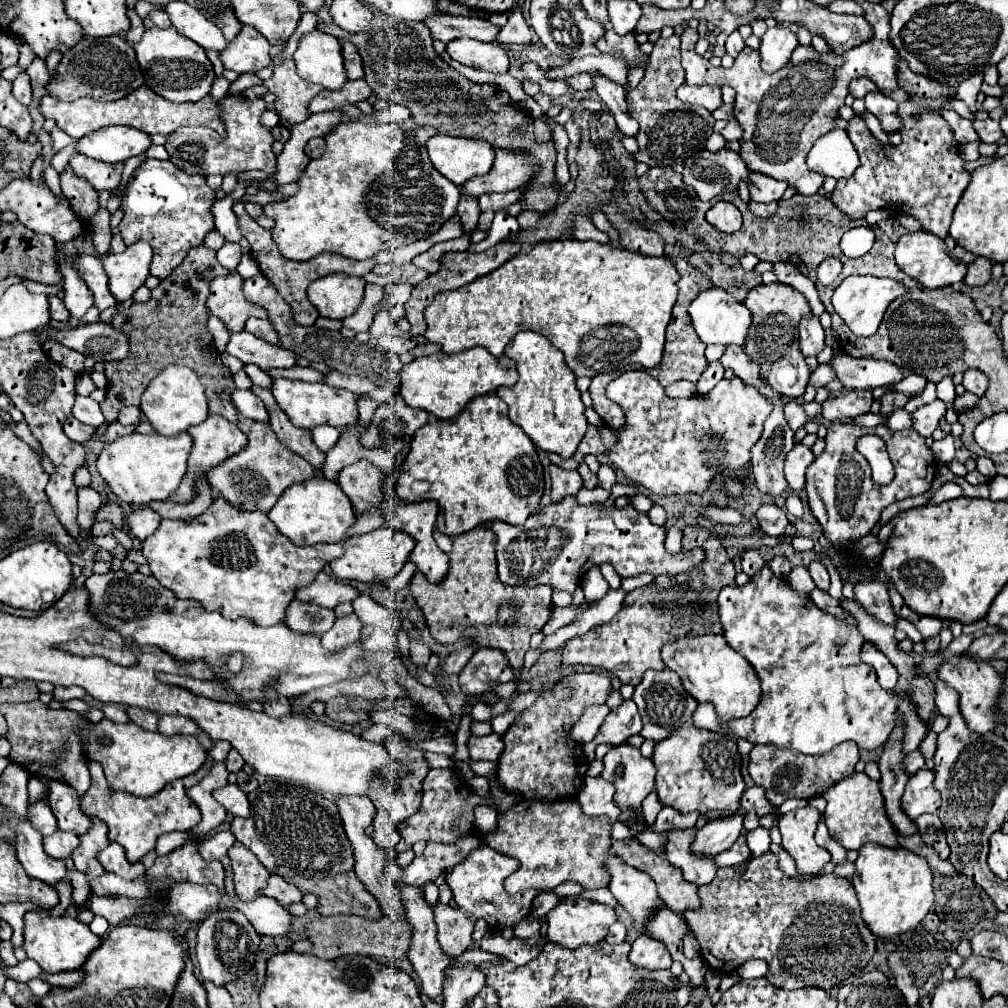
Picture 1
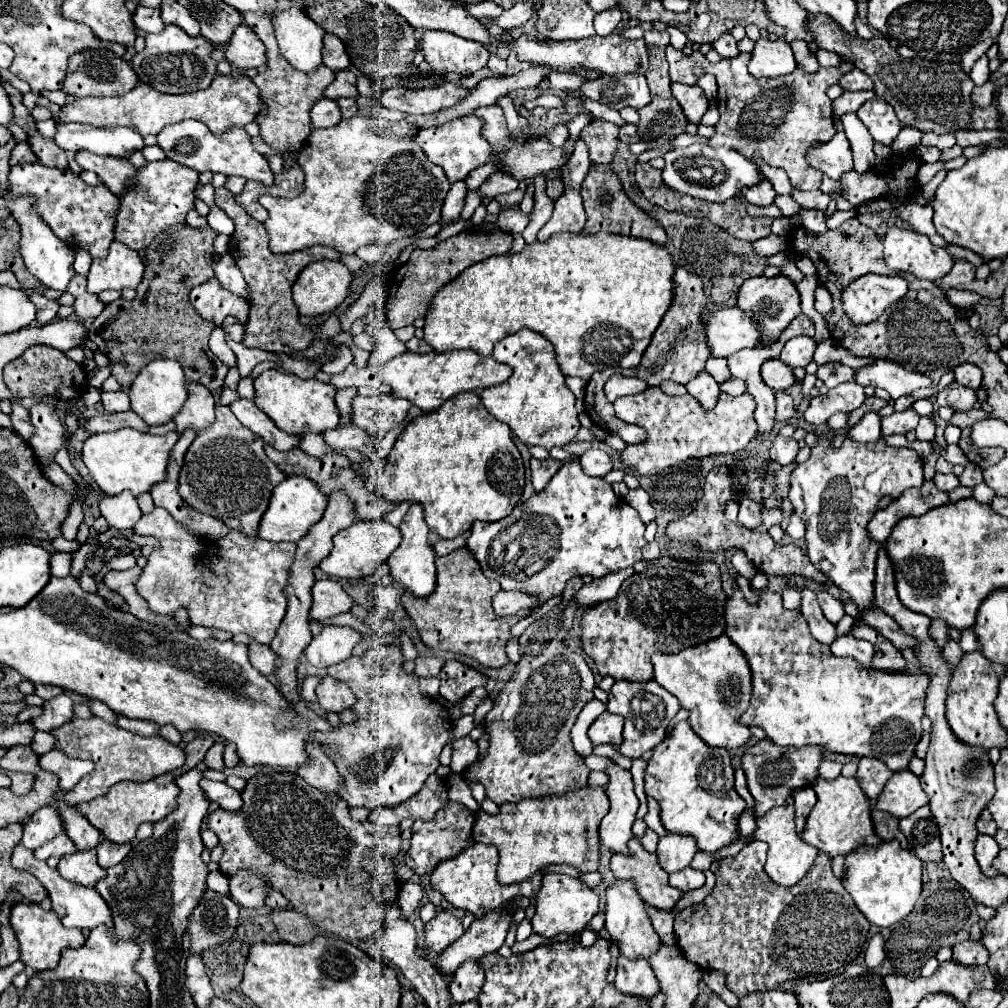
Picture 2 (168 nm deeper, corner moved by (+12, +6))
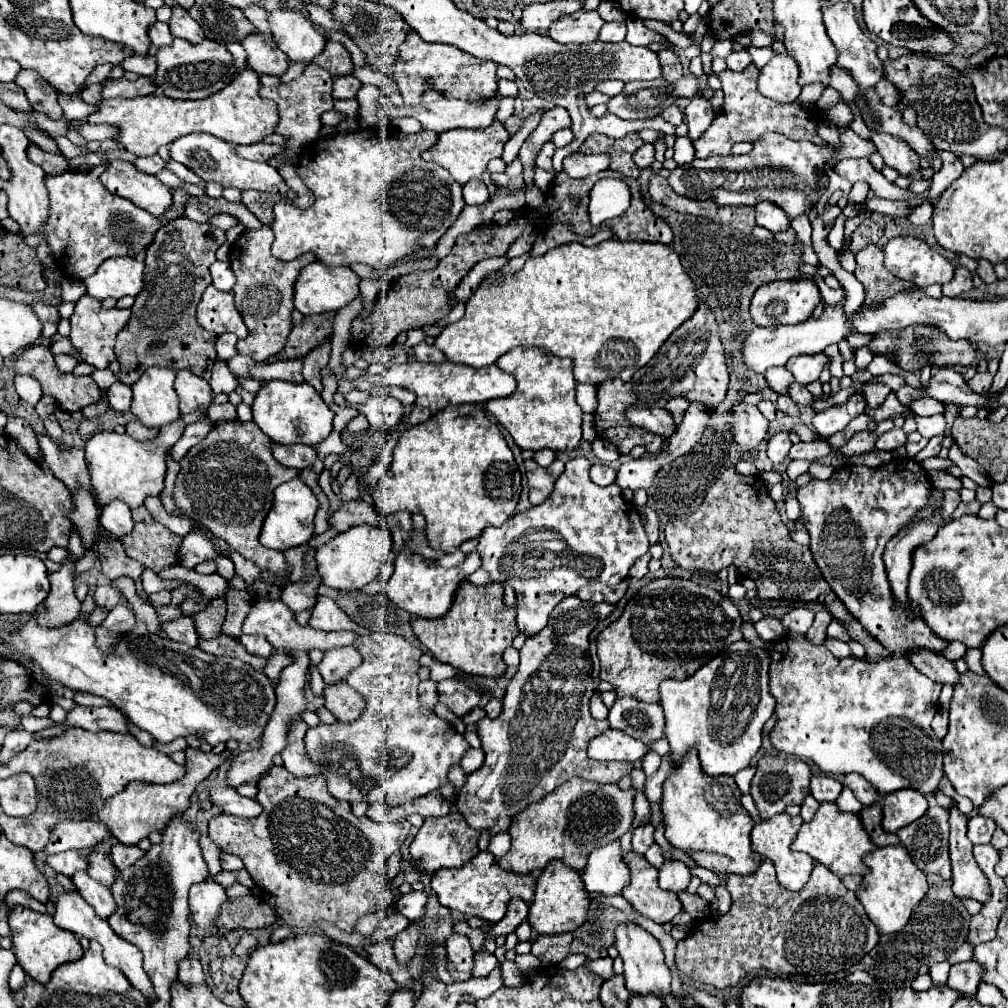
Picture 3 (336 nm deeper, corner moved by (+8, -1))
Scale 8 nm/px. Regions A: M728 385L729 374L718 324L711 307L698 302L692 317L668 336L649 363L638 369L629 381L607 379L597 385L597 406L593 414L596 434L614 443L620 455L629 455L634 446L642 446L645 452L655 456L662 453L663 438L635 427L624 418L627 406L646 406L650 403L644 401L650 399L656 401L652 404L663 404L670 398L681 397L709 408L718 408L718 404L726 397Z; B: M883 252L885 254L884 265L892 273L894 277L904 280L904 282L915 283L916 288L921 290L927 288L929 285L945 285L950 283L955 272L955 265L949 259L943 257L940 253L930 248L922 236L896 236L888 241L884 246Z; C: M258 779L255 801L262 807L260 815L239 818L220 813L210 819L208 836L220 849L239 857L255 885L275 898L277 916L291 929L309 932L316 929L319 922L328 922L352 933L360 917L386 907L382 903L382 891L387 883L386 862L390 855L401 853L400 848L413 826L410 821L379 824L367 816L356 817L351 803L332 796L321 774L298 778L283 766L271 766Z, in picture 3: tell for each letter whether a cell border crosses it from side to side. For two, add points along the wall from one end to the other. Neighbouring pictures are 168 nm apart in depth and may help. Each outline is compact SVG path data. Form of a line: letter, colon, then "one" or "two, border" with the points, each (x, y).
A: one
B: one
C: one

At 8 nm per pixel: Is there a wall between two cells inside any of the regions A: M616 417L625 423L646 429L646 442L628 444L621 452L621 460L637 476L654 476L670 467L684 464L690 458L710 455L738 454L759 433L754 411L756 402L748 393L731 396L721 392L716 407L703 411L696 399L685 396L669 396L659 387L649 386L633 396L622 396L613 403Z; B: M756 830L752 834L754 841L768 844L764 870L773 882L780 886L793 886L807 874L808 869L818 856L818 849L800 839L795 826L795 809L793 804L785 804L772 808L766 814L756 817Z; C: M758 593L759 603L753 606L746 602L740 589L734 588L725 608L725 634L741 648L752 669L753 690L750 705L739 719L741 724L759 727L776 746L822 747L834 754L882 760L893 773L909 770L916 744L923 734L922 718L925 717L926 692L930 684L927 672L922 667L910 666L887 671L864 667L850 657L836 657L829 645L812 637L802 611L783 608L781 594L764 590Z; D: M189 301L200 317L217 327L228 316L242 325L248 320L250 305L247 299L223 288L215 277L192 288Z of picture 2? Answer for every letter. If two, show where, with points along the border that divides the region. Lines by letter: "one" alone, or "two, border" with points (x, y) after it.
A: one
B: one
C: one
D: one

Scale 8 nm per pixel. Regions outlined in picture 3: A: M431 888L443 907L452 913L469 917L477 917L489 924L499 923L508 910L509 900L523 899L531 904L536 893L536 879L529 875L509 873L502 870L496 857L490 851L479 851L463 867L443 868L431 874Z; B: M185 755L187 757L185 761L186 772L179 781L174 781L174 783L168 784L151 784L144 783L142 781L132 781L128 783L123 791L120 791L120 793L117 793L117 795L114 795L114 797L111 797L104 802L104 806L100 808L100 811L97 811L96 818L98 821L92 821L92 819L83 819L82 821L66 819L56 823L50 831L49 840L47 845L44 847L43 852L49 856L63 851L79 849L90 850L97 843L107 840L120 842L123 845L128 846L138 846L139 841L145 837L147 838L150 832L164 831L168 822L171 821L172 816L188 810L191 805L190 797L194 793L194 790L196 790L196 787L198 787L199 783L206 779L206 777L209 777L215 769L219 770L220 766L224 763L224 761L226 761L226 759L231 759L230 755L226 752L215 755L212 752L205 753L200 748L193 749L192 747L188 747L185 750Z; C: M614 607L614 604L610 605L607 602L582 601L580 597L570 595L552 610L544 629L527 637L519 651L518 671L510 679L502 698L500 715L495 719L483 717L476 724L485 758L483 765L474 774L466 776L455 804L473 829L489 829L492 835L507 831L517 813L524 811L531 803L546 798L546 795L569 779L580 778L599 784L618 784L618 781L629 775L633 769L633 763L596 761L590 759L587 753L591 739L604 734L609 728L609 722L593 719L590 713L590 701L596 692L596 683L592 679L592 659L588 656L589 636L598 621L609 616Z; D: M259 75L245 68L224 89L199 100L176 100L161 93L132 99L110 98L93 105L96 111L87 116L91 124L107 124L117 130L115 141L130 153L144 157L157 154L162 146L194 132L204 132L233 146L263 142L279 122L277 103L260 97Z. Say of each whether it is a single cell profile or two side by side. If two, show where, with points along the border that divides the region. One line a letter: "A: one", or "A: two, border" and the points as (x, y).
A: one
B: two, border (97, 821), (107, 828), (113, 840)
C: one
D: one

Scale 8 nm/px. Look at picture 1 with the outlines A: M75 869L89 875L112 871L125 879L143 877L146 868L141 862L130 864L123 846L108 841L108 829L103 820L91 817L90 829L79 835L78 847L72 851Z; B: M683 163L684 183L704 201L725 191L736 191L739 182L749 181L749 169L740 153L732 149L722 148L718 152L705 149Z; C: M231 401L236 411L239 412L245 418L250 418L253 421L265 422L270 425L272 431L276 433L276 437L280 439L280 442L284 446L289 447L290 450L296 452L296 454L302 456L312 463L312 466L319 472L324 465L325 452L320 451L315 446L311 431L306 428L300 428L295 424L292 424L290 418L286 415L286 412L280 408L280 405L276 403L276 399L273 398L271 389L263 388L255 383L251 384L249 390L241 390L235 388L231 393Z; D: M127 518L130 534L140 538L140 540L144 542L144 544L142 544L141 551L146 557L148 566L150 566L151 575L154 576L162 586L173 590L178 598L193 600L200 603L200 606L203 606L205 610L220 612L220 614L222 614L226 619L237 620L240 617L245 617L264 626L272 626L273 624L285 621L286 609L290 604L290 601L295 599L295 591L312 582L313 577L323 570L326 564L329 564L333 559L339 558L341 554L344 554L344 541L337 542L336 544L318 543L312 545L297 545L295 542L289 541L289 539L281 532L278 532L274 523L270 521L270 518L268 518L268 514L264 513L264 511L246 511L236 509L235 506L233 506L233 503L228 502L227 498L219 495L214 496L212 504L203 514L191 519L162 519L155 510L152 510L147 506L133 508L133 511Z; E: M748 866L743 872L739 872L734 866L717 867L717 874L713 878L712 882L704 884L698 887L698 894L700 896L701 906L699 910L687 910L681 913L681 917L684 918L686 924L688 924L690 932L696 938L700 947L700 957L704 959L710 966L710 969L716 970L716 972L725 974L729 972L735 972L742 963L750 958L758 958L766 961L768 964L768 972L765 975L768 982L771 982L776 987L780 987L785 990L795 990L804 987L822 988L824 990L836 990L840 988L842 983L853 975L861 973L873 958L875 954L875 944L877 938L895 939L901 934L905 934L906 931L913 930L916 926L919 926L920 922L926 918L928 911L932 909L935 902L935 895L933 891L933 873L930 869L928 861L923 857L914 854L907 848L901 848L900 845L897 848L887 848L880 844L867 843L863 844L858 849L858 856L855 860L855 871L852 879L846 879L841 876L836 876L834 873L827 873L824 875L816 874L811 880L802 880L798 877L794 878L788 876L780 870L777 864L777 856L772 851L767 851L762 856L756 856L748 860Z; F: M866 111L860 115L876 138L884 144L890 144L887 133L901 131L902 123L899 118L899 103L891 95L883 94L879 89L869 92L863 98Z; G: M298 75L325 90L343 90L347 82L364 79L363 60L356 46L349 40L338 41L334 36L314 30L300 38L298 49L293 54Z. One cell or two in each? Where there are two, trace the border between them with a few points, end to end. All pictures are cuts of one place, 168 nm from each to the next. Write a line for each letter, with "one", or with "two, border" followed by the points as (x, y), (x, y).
A: two, border (109, 843), (96, 855), (96, 860), (105, 870)
B: one
C: two, border (250, 389), (263, 404), (268, 414), (268, 423)
D: two, border (162, 519), (155, 531), (142, 540)
E: two, border (851, 879), (850, 883), (858, 901), (860, 917), (876, 939)
F: two, border (866, 110), (870, 111), (878, 119), (880, 127), (886, 133)
G: two, border (341, 41), (343, 67), (349, 80)

